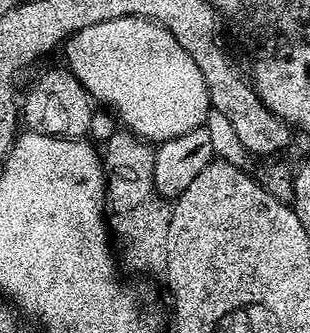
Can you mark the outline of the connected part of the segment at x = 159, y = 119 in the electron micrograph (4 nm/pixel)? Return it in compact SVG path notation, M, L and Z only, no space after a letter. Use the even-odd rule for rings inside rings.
M120 16L92 24L71 34L62 52L65 66L95 102L112 107L121 123L133 135L148 143L161 143L201 128L211 111L210 89L200 67L167 29L144 17Z

